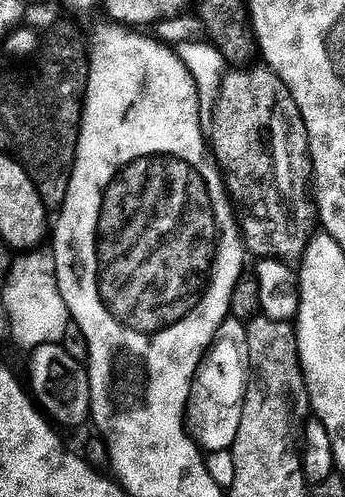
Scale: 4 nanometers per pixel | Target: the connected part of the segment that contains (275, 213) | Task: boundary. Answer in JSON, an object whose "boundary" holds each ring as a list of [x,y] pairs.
{"boundary":[[[237,68],[226,73],[221,95],[212,111],[211,149],[221,167],[222,175],[227,179],[229,197],[239,215],[246,251],[252,257],[254,254],[254,259],[257,260],[277,259],[297,264],[305,257],[310,240],[319,230],[319,210],[311,197],[311,179],[314,173],[313,157],[309,154],[309,133],[299,112],[299,104],[295,104],[287,84],[283,84],[275,71],[268,68],[257,69]]]}

